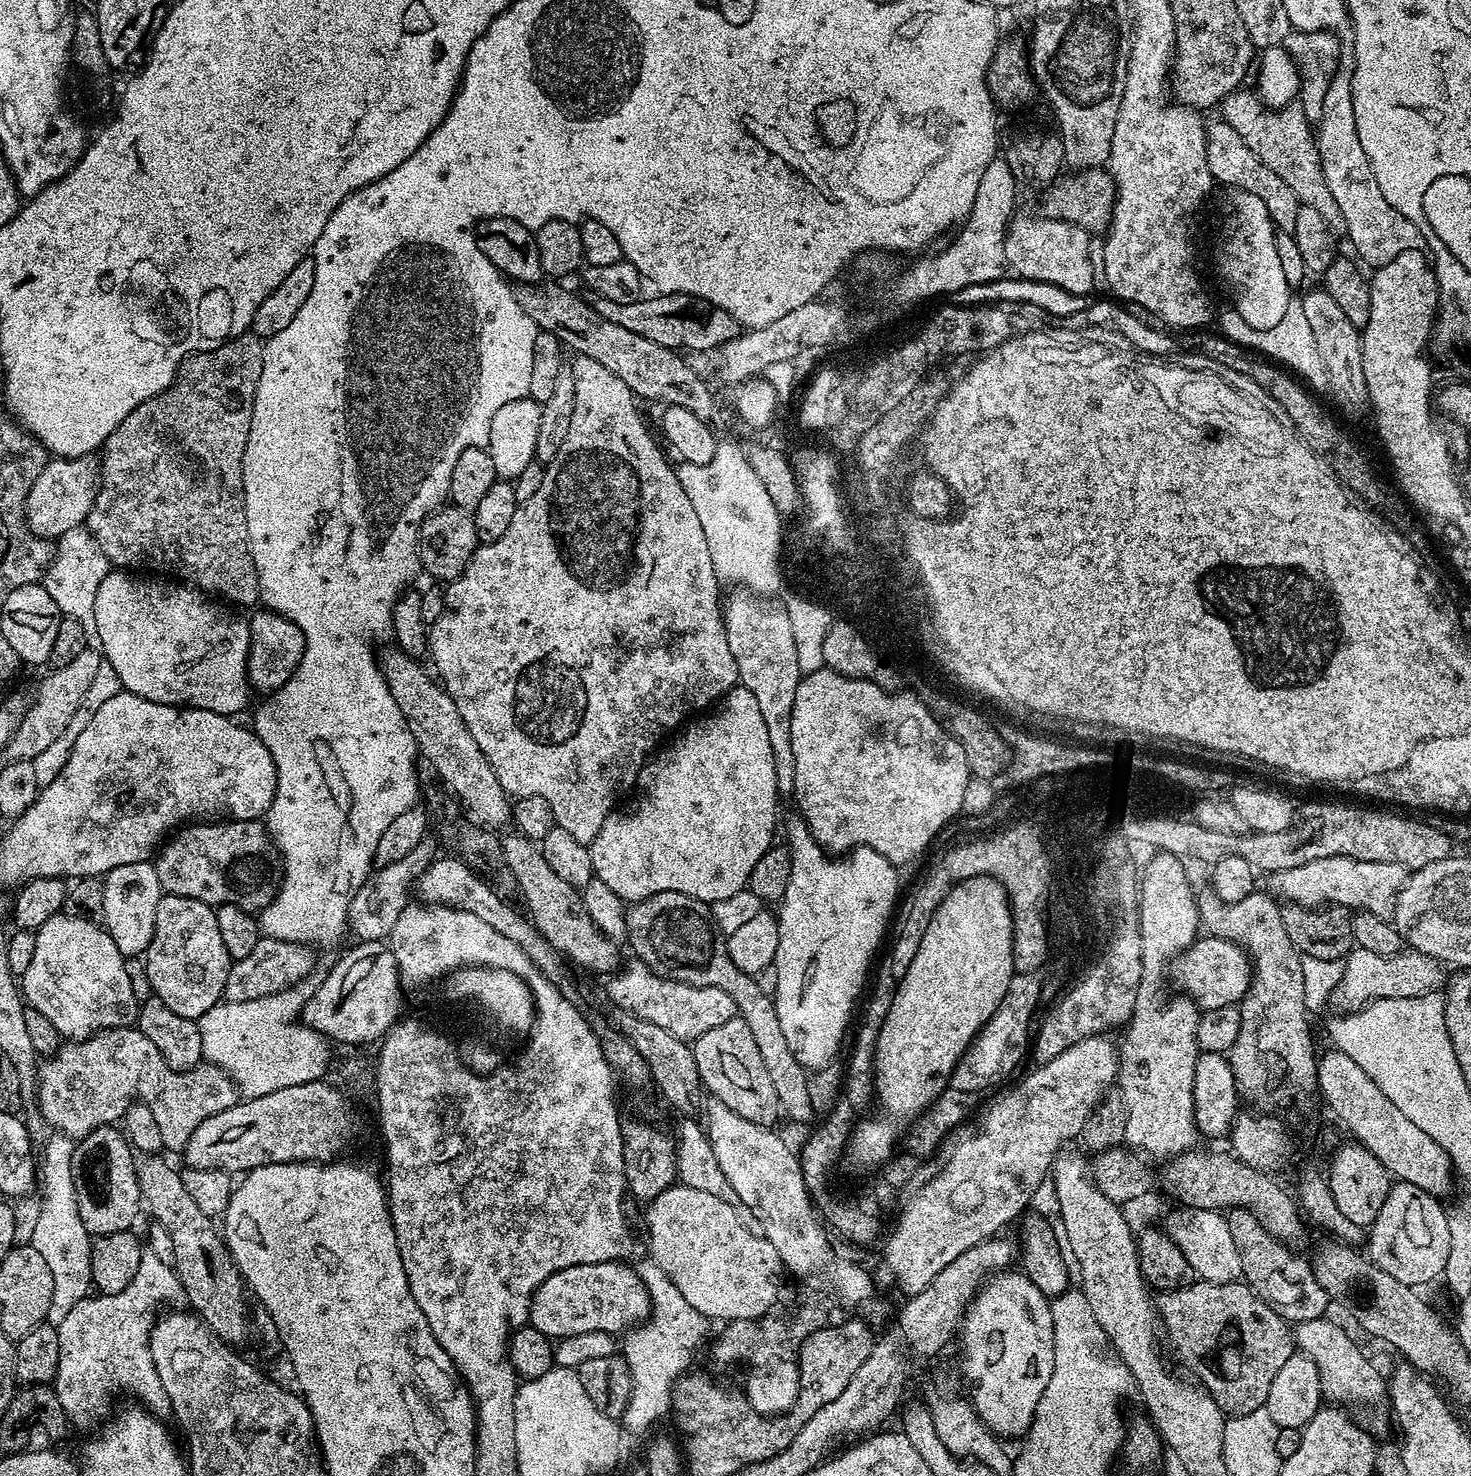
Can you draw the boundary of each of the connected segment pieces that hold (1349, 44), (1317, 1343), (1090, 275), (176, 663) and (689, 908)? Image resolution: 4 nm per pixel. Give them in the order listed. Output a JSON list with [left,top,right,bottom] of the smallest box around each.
[[1314,27,1425,269],[1294,1315,1390,1438],[1004,215,1098,297],[94,570,250,717],[625,892,816,1122]]

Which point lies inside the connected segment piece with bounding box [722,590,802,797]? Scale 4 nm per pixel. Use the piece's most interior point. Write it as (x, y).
(761, 637)

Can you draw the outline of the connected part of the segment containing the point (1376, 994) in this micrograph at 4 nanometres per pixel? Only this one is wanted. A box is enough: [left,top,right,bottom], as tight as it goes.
[1330,947,1445,1014]

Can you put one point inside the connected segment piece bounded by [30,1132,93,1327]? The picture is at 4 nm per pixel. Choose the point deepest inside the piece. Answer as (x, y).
(58, 1235)

